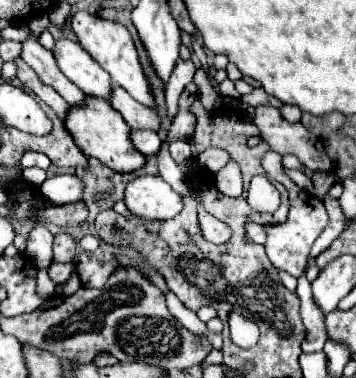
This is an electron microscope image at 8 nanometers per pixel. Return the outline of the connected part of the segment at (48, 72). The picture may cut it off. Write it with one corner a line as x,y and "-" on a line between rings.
32,36
24,42
24,48
22,48
22,60
36,72
36,76
52,86
70,106
82,106
86,96
84,92
80,92
80,88
76,88
58,68
54,56
50,50
42,48

